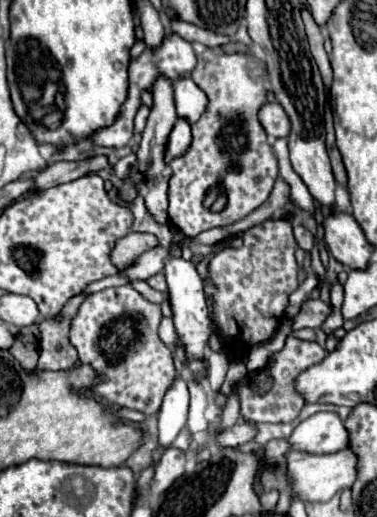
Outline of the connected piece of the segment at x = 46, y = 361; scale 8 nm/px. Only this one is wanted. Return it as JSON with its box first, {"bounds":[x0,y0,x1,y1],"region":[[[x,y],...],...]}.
{"bounds":[38,295,86,371],"region":[[[76,295],[72,297],[64,309],[60,311],[64,315],[62,323],[56,323],[52,317],[50,319],[40,319],[40,359],[38,359],[38,369],[44,371],[60,371],[60,369],[70,369],[72,365],[78,363],[76,349],[68,343],[68,327],[72,315],[76,315],[76,307],[86,299],[86,295]]]}

